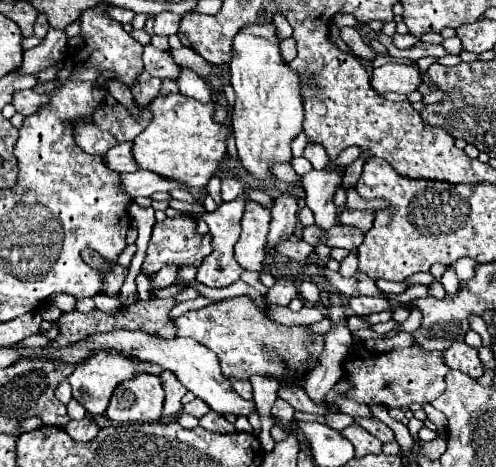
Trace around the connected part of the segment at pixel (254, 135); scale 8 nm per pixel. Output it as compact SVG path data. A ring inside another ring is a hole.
M260 17L256 23L242 27L232 41L232 59L228 63L230 83L236 93L234 101L234 139L238 157L248 173L256 179L270 179L270 165L274 161L290 161L292 139L302 131L302 95L298 71L294 71L280 53L280 37L276 35L274 21Z

